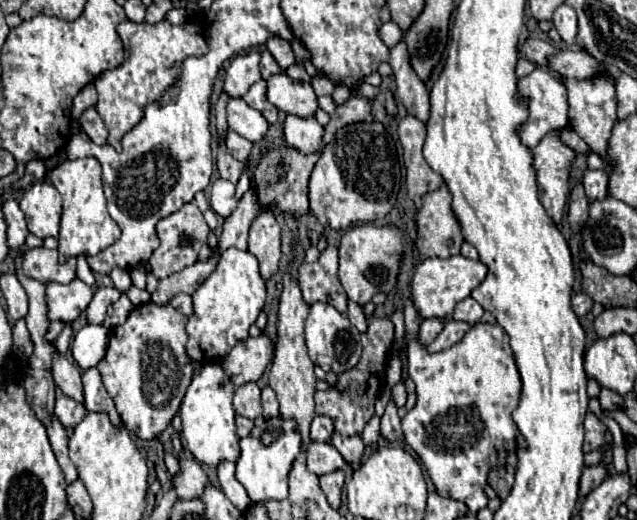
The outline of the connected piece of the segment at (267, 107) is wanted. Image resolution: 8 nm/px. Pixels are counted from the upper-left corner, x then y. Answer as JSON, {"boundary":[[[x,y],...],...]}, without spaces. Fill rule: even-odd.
{"boundary":[[[259,80],[257,84],[253,84],[249,88],[249,92],[243,96],[243,100],[249,106],[253,106],[255,110],[259,110],[269,124],[275,124],[277,122],[277,108],[265,96],[265,80]]]}

